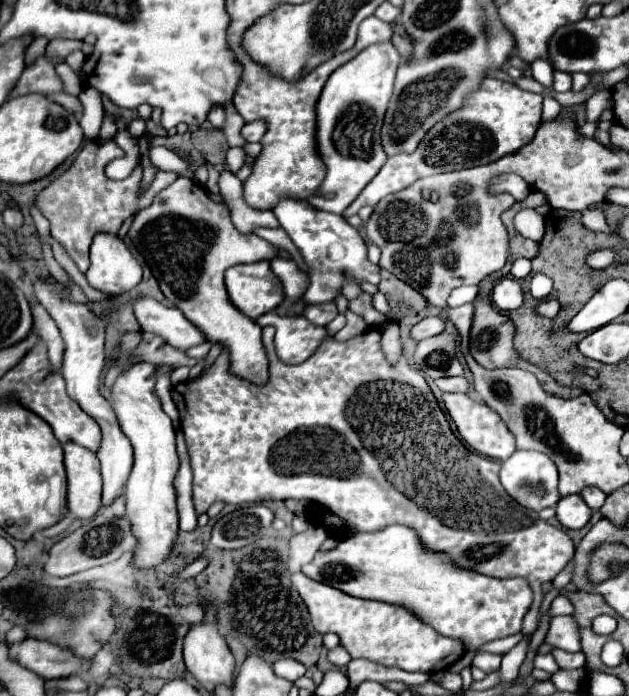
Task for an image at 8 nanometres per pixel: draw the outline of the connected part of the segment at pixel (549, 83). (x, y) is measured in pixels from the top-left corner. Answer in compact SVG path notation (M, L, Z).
M537 59L535 63L531 63L531 71L533 71L533 79L539 81L545 89L553 89L553 67L549 61L545 59Z

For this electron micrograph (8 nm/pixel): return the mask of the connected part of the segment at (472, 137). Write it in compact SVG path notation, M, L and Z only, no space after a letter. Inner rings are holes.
M485 79L483 87L467 97L467 105L463 105L463 109L451 113L447 119L443 119L443 123L437 123L425 135L415 153L387 157L387 163L381 167L373 183L369 183L363 193L347 207L343 217L347 219L355 215L363 205L377 205L383 197L405 189L417 179L485 165L501 159L503 155L509 155L511 151L517 151L535 137L535 131L541 123L541 101L541 95L523 91L511 81Z

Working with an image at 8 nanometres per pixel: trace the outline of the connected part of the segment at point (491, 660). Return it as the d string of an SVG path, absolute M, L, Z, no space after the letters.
M480 653L475 655L472 665L483 670L486 674L498 670L502 661L502 655Z

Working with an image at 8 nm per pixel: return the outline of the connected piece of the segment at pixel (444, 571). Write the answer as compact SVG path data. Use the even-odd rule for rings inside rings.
M391 525L375 533L357 533L339 541L331 551L317 551L313 561L301 567L301 573L353 597L409 607L441 635L463 639L467 653L451 669L455 673L471 665L473 651L479 645L519 633L523 615L533 601L525 579L491 579L463 571L447 563L445 555L423 551L415 531L401 525Z

